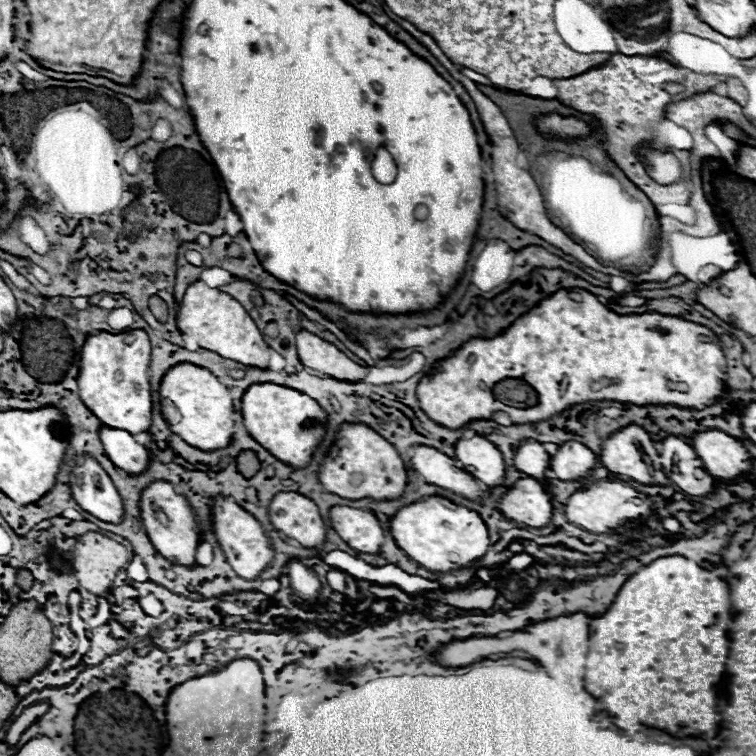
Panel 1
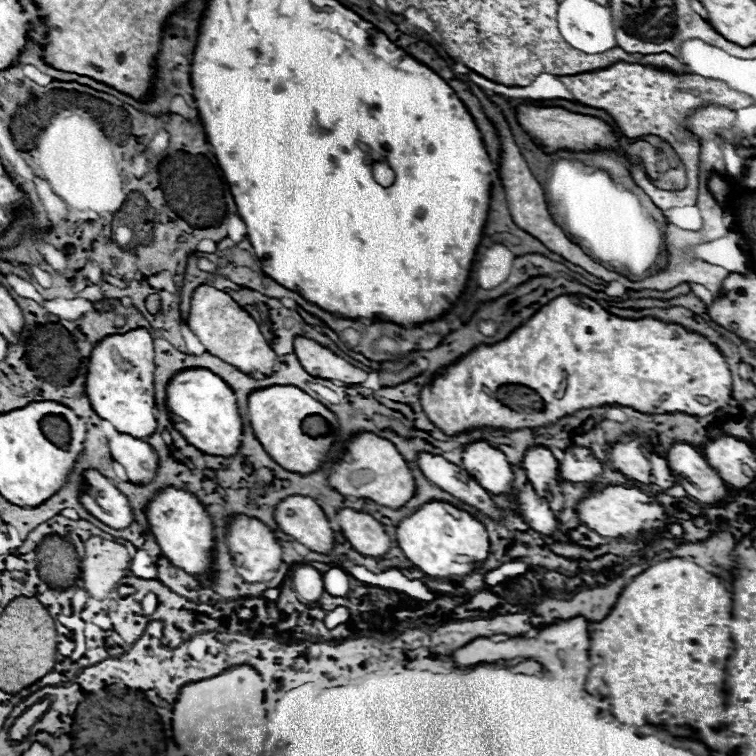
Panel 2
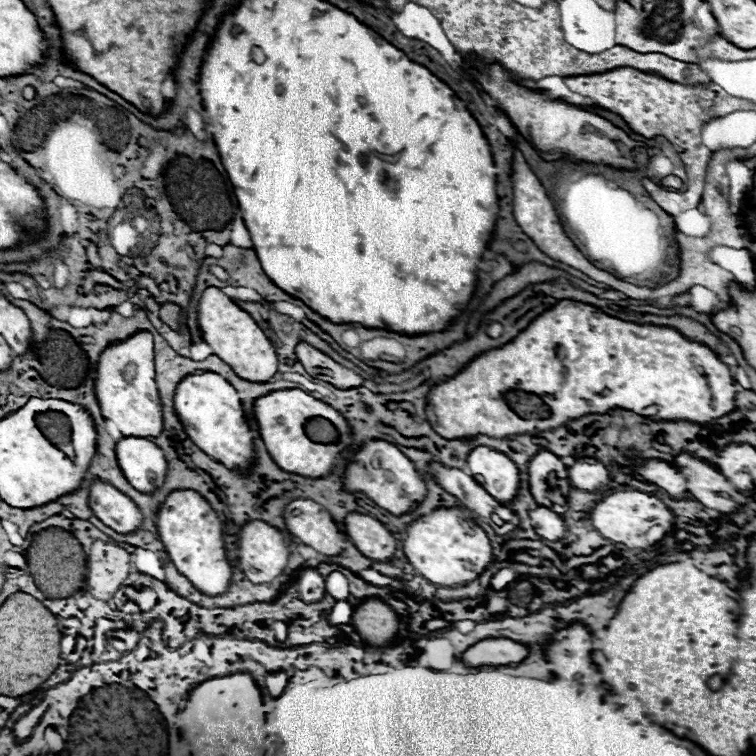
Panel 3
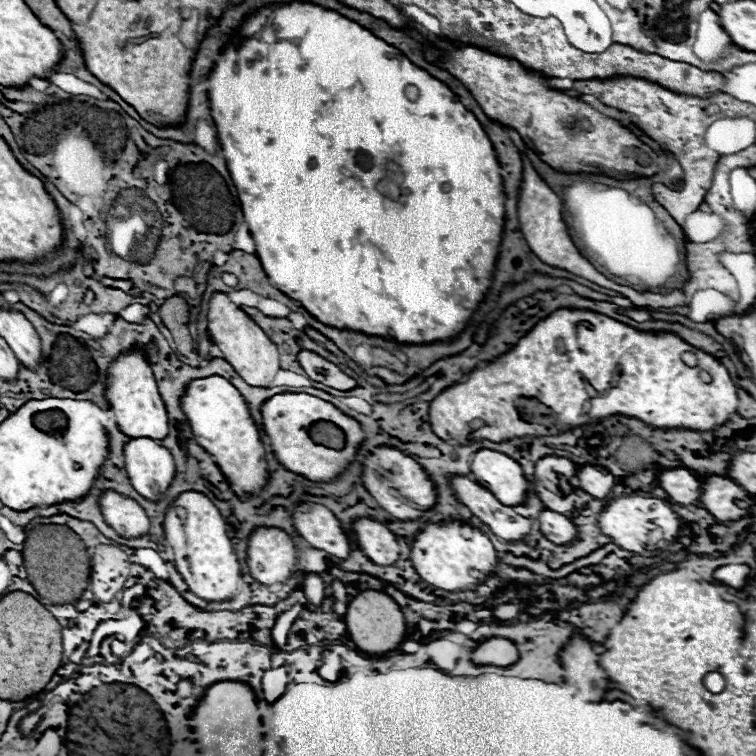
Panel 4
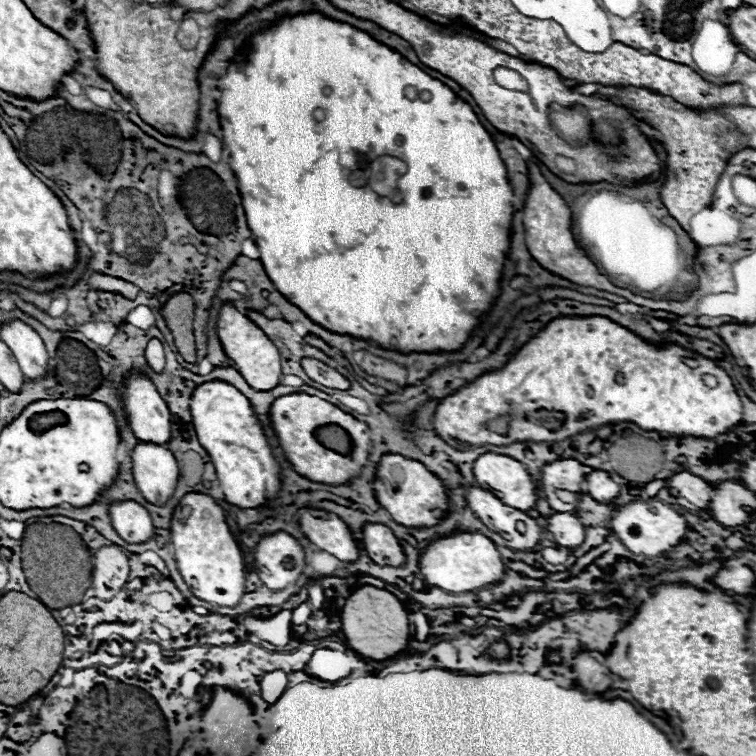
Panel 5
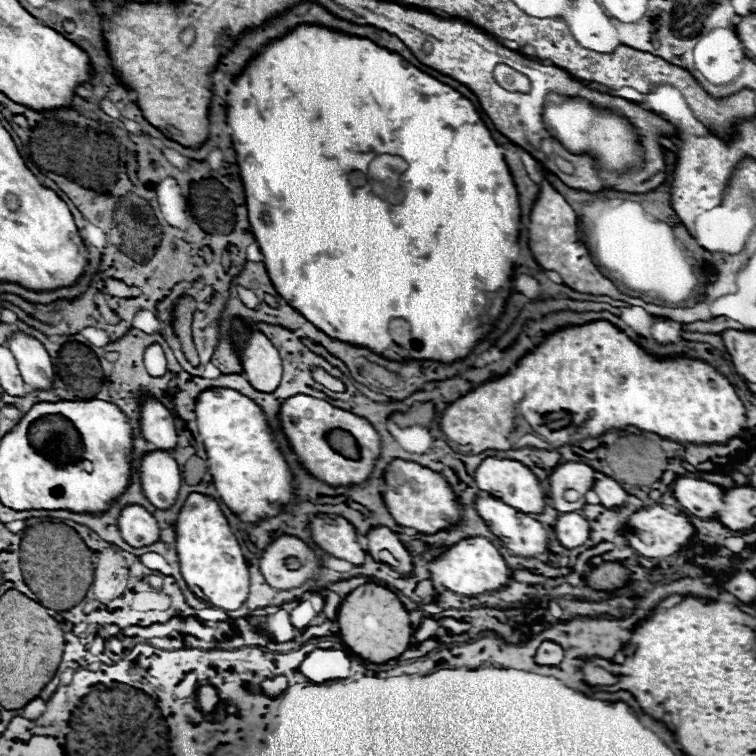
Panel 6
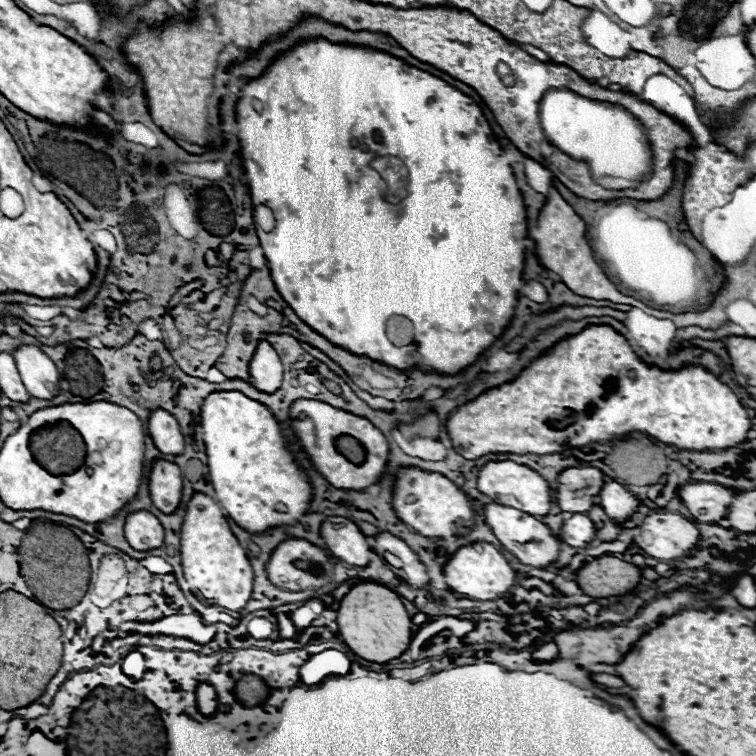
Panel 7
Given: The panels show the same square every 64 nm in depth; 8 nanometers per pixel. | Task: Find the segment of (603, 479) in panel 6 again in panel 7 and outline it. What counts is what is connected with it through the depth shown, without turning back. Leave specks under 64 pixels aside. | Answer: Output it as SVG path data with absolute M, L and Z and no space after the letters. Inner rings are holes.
M612 480L604 484L598 506L608 514L608 518L612 518L614 522L622 522L636 514L638 504L640 504L640 498L636 494L632 494L628 488Z

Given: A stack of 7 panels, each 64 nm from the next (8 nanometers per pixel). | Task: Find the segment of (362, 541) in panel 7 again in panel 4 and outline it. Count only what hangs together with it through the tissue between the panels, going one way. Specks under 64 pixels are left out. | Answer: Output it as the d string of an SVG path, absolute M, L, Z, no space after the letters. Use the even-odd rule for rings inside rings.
M298 504L294 510L294 528L306 542L310 542L310 546L324 550L330 556L346 560L352 552L340 520L320 504Z

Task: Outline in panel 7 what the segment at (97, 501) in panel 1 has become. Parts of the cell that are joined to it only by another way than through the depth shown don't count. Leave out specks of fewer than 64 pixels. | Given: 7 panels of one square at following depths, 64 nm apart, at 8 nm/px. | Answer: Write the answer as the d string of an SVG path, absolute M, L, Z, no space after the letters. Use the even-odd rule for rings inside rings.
M146 510L128 514L124 534L134 550L156 550L164 544L164 528L158 518Z

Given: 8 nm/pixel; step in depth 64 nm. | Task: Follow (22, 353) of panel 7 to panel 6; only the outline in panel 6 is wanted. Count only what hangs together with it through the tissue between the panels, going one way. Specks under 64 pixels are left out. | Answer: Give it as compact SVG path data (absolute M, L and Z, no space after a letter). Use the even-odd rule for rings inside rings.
M16 334L8 342L8 348L18 362L20 376L28 388L32 388L32 390L50 390L52 388L52 382L56 376L54 364L52 364L52 358L48 356L46 348L38 340L24 336L24 334Z

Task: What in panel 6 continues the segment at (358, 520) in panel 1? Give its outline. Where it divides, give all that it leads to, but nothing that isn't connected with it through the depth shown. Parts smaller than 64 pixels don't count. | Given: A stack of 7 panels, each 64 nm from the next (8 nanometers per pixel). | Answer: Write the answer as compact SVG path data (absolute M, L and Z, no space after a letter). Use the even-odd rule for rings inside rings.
M386 526L372 528L372 530L366 534L364 542L366 542L366 550L368 550L370 554L380 552L380 550L388 550L388 552L400 562L400 566L398 566L396 570L402 572L402 574L406 574L406 576L412 574L412 570L414 570L412 556L410 556L410 552L404 548L404 544L396 538L396 534L394 534L392 530L388 530Z

